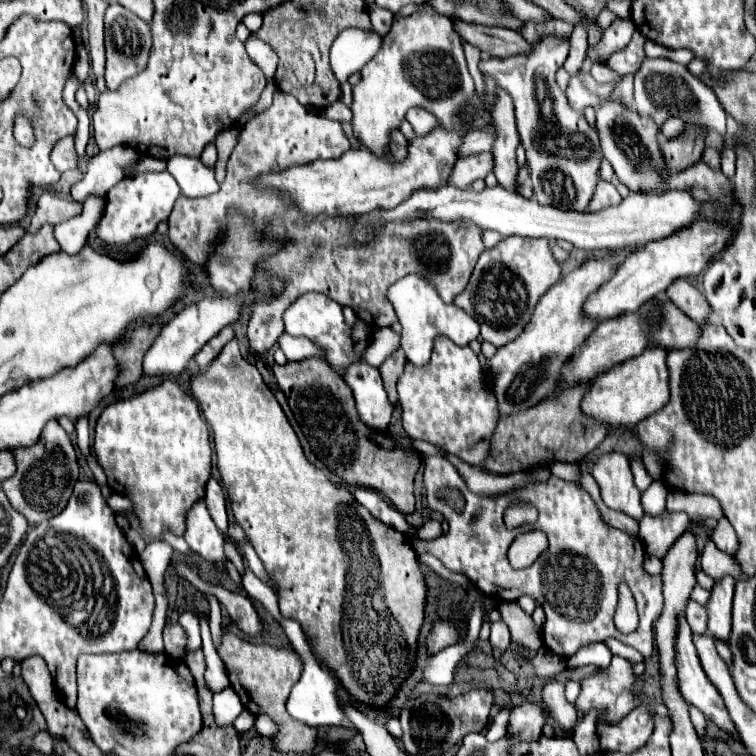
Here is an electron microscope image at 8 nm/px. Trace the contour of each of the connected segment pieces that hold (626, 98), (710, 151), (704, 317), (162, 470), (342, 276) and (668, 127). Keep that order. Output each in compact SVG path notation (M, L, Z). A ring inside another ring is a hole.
M628 74L622 78L622 82L614 88L612 96L614 98L620 98L626 106L630 104L630 98L632 98L632 92L634 92L634 74Z
M706 146L702 160L704 160L704 162L710 166L710 168L714 168L714 170L718 170L718 168L720 168L720 152L718 152L716 148Z
M684 278L670 284L666 290L666 296L694 322L708 324L708 320L712 316L710 304L704 300L704 294L700 290L696 290L692 284L688 284Z
M166 380L162 386L146 390L130 400L120 400L104 408L102 416L96 422L94 454L98 464L108 476L108 484L114 492L128 496L136 506L136 516L148 538L160 538L162 530L168 526L176 536L184 532L184 514L186 510L204 498L206 484L212 470L212 448L210 432L206 420L200 416L198 402L182 390L176 382Z
M276 90L272 106L242 126L220 190L206 198L180 196L174 204L174 210L168 218L168 238L200 268L208 264L216 248L228 238L226 210L230 206L248 212L250 220L260 232L270 232L276 236L278 250L256 264L254 282L258 288L260 280L264 280L268 272L284 272L284 276L288 276L288 288L284 288L276 300L252 306L248 340L254 352L266 352L276 344L278 336L284 332L284 310L306 292L322 292L338 304L350 306L360 320L374 328L384 328L398 322L392 304L386 300L386 292L396 280L408 274L424 276L424 280L428 280L428 284L440 292L440 298L450 304L454 296L466 288L480 252L486 250L482 242L482 228L476 228L476 224L456 224L442 220L388 224L388 228L380 232L380 240L376 240L376 244L364 244L364 248L356 248L356 244L352 244L352 236L348 236L352 224L356 224L354 216L320 216L308 222L296 204L286 202L280 190L262 190L256 184L264 174L288 170L290 166L312 164L318 158L336 158L334 154L340 154L340 150L348 148L350 142L340 122L314 116L294 96ZM310 252L312 260L308 260ZM364 286L368 290L368 298L364 298Z
M670 116L664 124L662 124L662 134L668 138L672 138L676 132L680 132L682 130L682 120L678 118L678 116Z

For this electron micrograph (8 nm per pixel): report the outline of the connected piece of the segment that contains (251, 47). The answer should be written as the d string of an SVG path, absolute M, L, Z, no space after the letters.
M252 32L252 34L248 36L248 40L246 40L246 52L248 52L248 56L262 68L262 72L264 72L268 78L274 76L276 66L278 66L278 56L276 56L276 52L274 52L266 42L262 42L262 40L256 36L256 32Z

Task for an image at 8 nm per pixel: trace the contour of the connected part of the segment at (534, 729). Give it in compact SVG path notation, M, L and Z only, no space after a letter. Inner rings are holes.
M524 702L510 714L508 732L522 740L536 740L542 734L542 726L548 720L548 712L542 702Z

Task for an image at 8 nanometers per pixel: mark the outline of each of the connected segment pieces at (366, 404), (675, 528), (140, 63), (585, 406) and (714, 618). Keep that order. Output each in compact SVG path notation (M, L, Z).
M356 362L346 368L344 380L354 392L362 422L370 428L386 430L392 416L392 404L388 402L378 368L366 362Z
M664 512L664 516L644 516L640 520L638 538L646 554L664 558L676 538L690 526L690 516L684 512Z
M112 2L106 10L106 86L110 90L116 90L126 78L136 76L146 68L148 54L152 48L152 36L150 36L150 26L144 24L138 16L132 16L124 6L118 2Z
M648 346L640 356L626 360L596 380L586 398L582 400L582 412L608 424L612 430L626 426L632 430L640 420L658 412L668 402L668 350L662 346Z
M724 576L716 580L712 588L710 602L706 604L708 610L708 632L728 644L728 636L732 634L732 598L734 598L734 584L732 576Z

